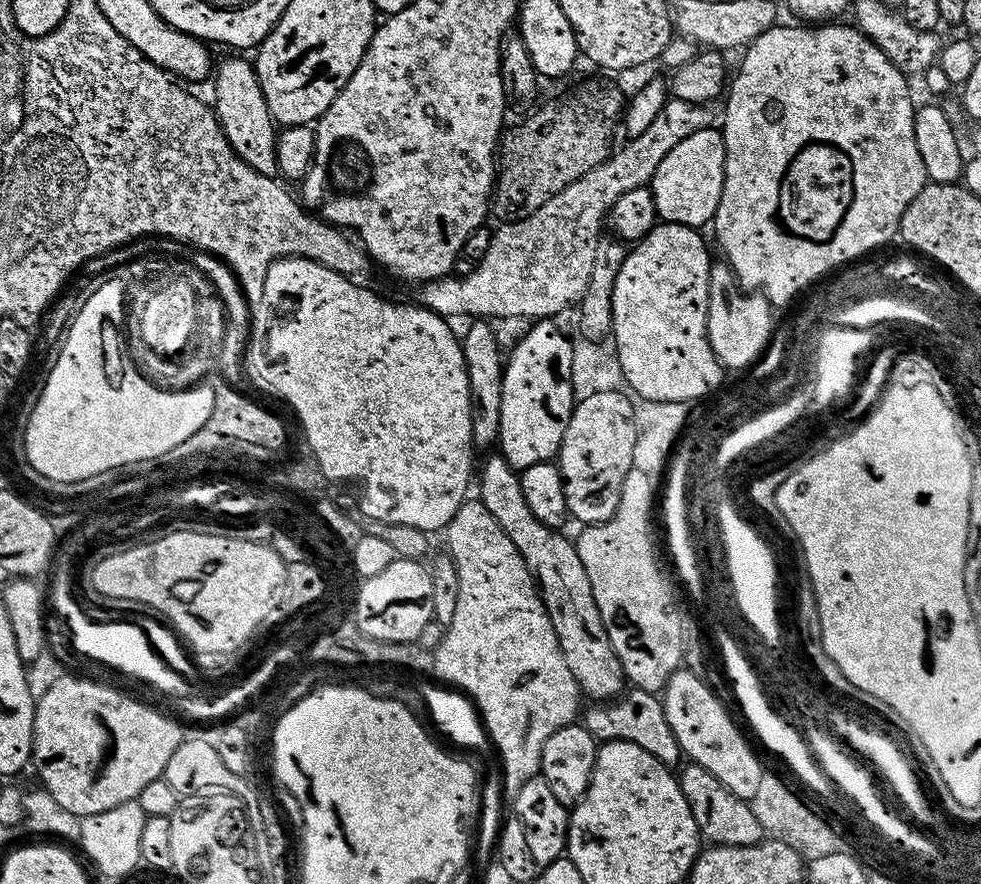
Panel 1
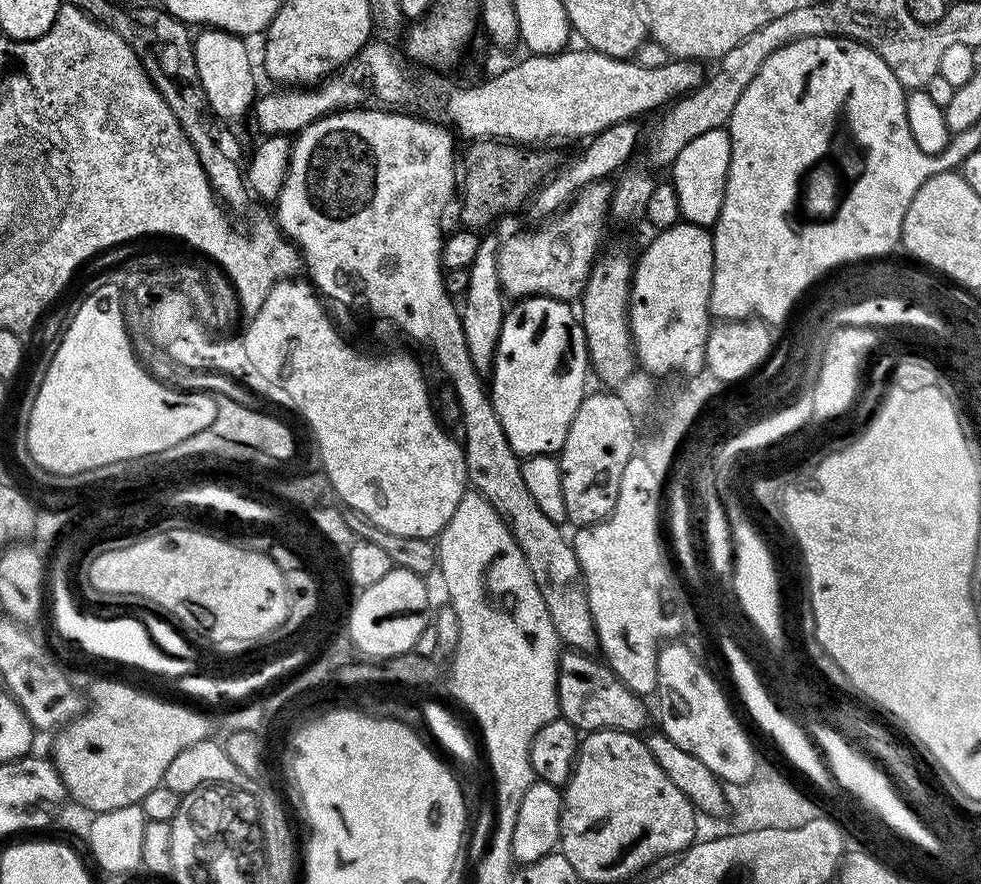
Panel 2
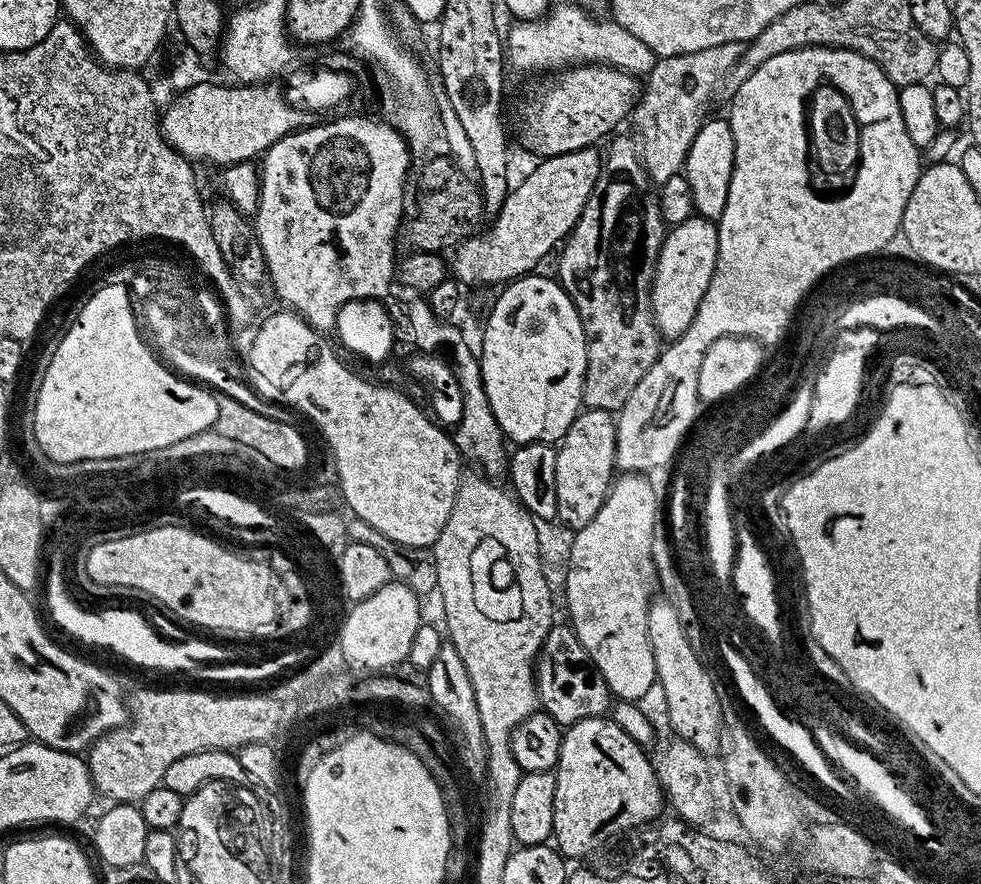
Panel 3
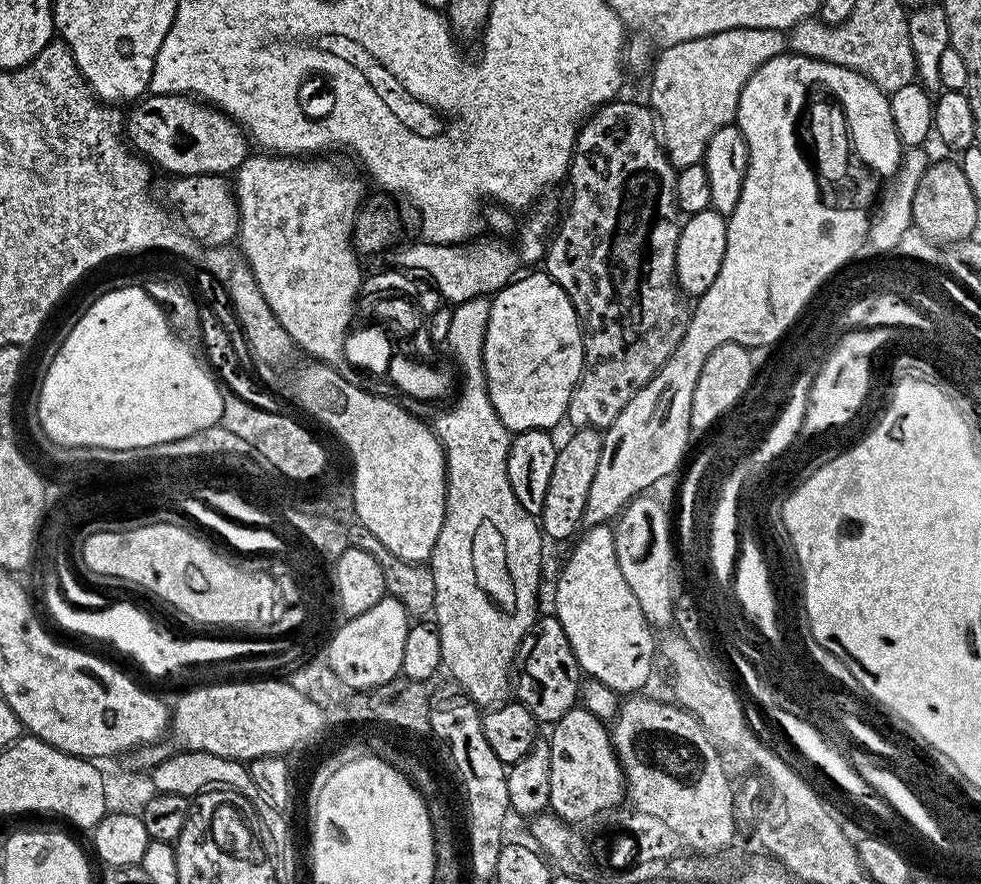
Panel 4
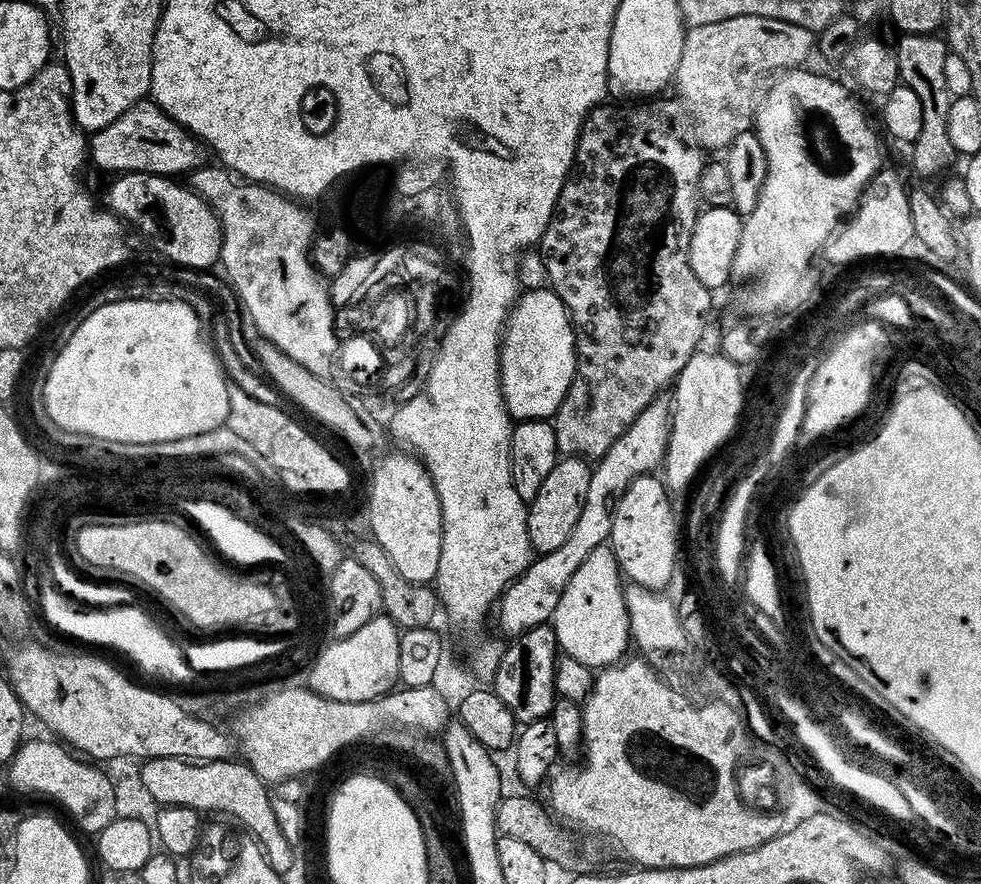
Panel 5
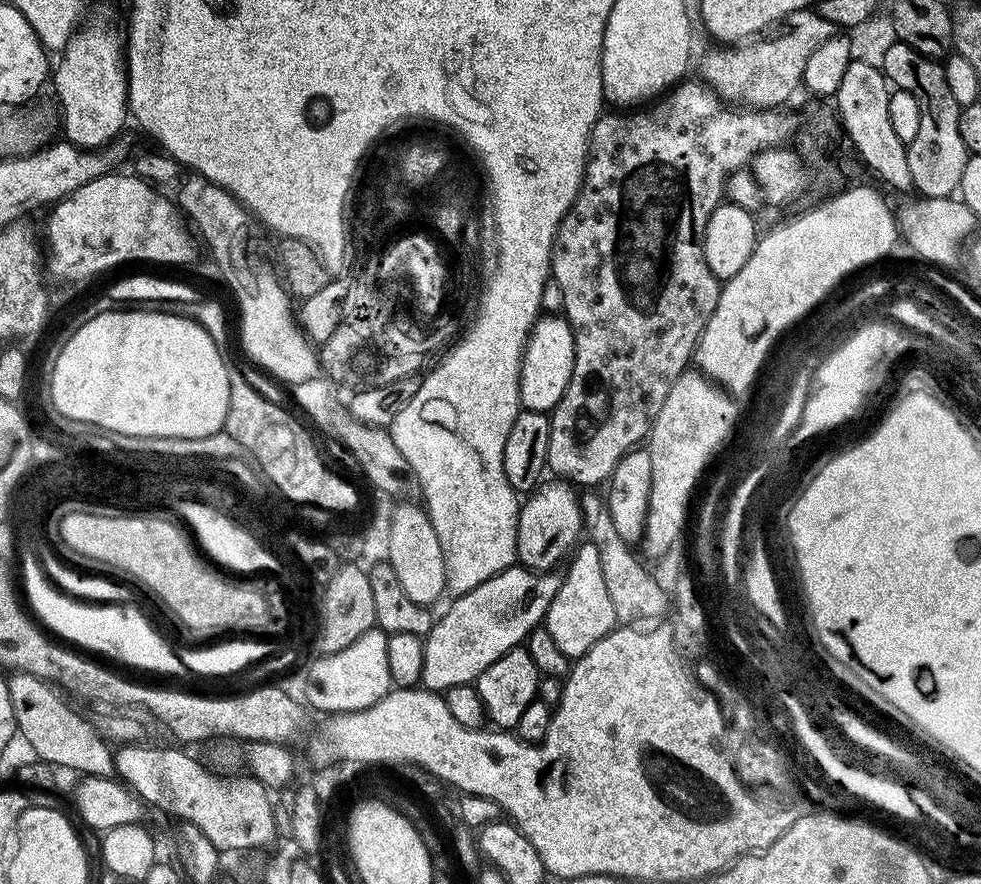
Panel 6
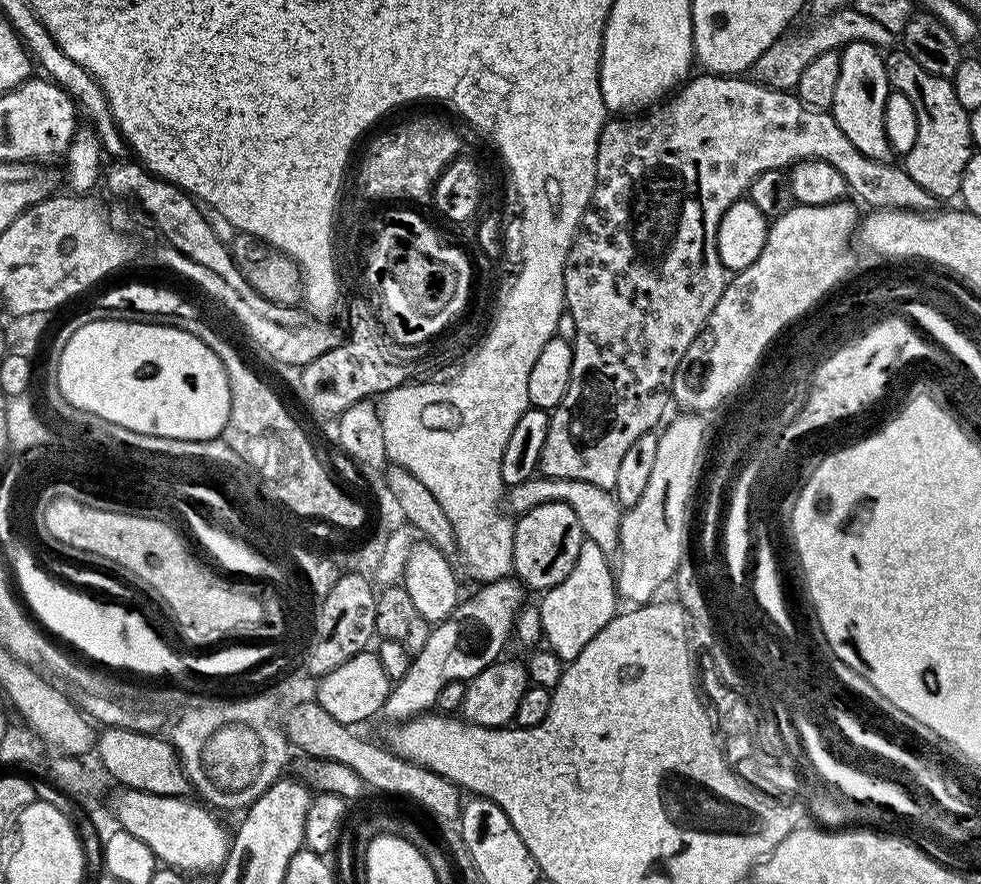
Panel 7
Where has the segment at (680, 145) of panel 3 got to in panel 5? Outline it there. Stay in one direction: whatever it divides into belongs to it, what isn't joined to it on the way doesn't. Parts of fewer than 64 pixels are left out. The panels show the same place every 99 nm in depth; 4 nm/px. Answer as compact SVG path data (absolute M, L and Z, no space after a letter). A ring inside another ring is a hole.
M742 14L742 18L689 27L684 33L674 89L696 119L695 139L699 147L724 150L738 134L753 131L760 83L773 74L799 69L811 52L814 52L813 32L806 30L806 26L794 26L794 22L782 22L778 18Z

